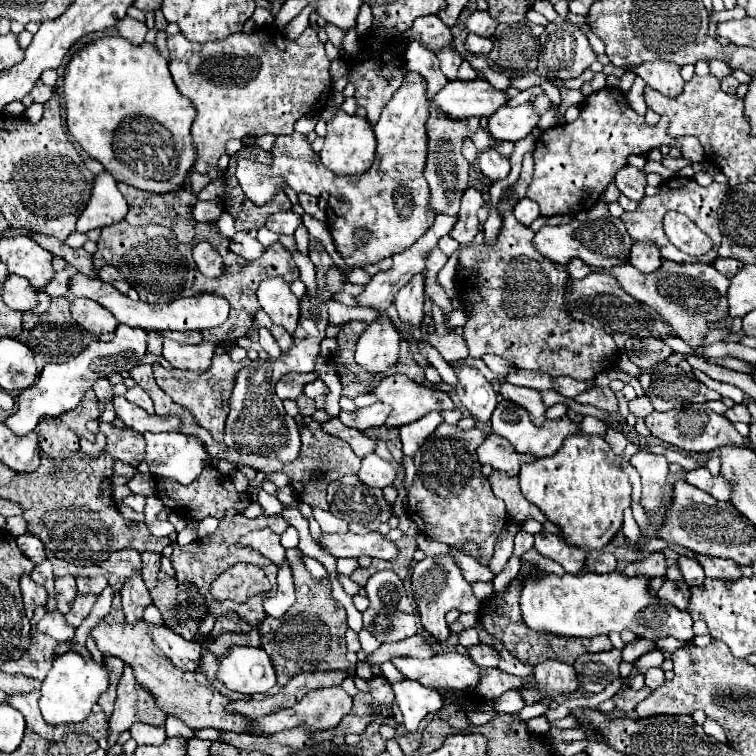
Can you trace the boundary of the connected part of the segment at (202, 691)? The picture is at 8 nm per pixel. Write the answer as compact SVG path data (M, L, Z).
M102 620L92 632L90 632L104 656L116 656L124 660L134 670L136 682L140 688L150 692L158 704L160 710L166 714L172 714L180 718L190 728L218 728L218 730L232 730L238 734L254 734L254 730L248 726L248 718L242 714L228 712L228 698L222 696L204 674L200 672L182 672L172 664L170 658L152 642L150 630L144 622L132 624L114 624Z

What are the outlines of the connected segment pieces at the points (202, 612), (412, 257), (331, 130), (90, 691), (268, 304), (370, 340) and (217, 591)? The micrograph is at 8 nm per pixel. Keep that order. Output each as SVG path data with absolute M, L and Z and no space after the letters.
M164 572L158 574L158 584L150 590L150 596L168 628L186 640L194 640L198 624L208 614L204 598L194 588L182 588L176 578Z
M436 216L434 224L426 230L426 234L424 234L416 244L412 244L406 252L396 254L396 256L392 258L394 264L392 264L390 270L376 274L376 276L370 280L370 284L364 286L362 294L356 296L356 304L358 304L358 306L366 306L366 308L374 308L374 310L386 310L386 308L394 302L398 290L404 288L414 274L418 274L418 272L424 270L424 258L426 258L428 250L432 250L432 248L438 244L438 240L440 240L444 234L450 232L450 228L454 226L454 220L456 220L456 216Z
M338 112L334 120L328 124L328 134L324 138L324 148L320 150L322 164L332 170L334 174L362 174L370 168L376 152L376 138L372 132L372 126L366 122L366 118L350 116L346 112Z
M76 650L66 652L64 656L58 656L48 672L48 676L42 682L42 698L40 698L40 710L48 724L70 724L70 722L82 722L102 692L108 688L108 668L106 662L94 662L84 660Z
M278 276L264 280L256 290L256 298L274 324L290 334L294 332L298 324L298 298L290 292L290 284Z
M386 312L380 314L382 318L372 322L356 344L356 362L370 374L380 374L396 366L400 352L400 334L388 322Z
M236 564L222 572L218 580L212 584L210 594L214 600L234 600L238 604L248 602L256 594L270 592L270 582L262 568L254 564Z

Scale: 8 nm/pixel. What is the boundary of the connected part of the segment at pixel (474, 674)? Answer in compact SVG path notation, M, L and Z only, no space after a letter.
M458 652L432 656L426 660L394 658L392 664L410 680L416 680L422 686L434 690L448 688L448 690L472 692L480 684L482 676L480 666L470 656Z

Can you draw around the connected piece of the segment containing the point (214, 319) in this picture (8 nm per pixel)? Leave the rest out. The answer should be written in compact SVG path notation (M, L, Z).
M74 274L70 278L68 290L70 290L72 296L84 296L84 298L90 298L90 300L98 302L100 306L110 310L114 314L114 318L118 322L122 322L122 324L138 326L142 330L156 330L156 332L162 332L162 330L186 332L186 330L216 328L216 326L226 322L228 310L230 310L228 300L218 296L218 294L212 294L212 292L200 292L200 294L190 296L190 298L178 298L178 300L174 300L170 304L146 304L142 300L132 302L128 296L122 296L112 284L106 284L102 280L94 280L94 278L82 276L82 274Z

